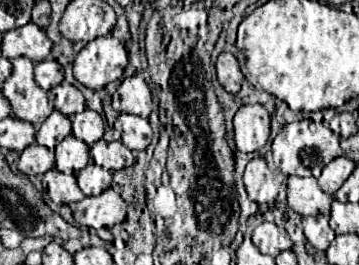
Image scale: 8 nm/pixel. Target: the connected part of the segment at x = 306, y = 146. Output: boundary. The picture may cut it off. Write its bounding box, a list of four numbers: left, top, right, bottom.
[272,119,342,177]

